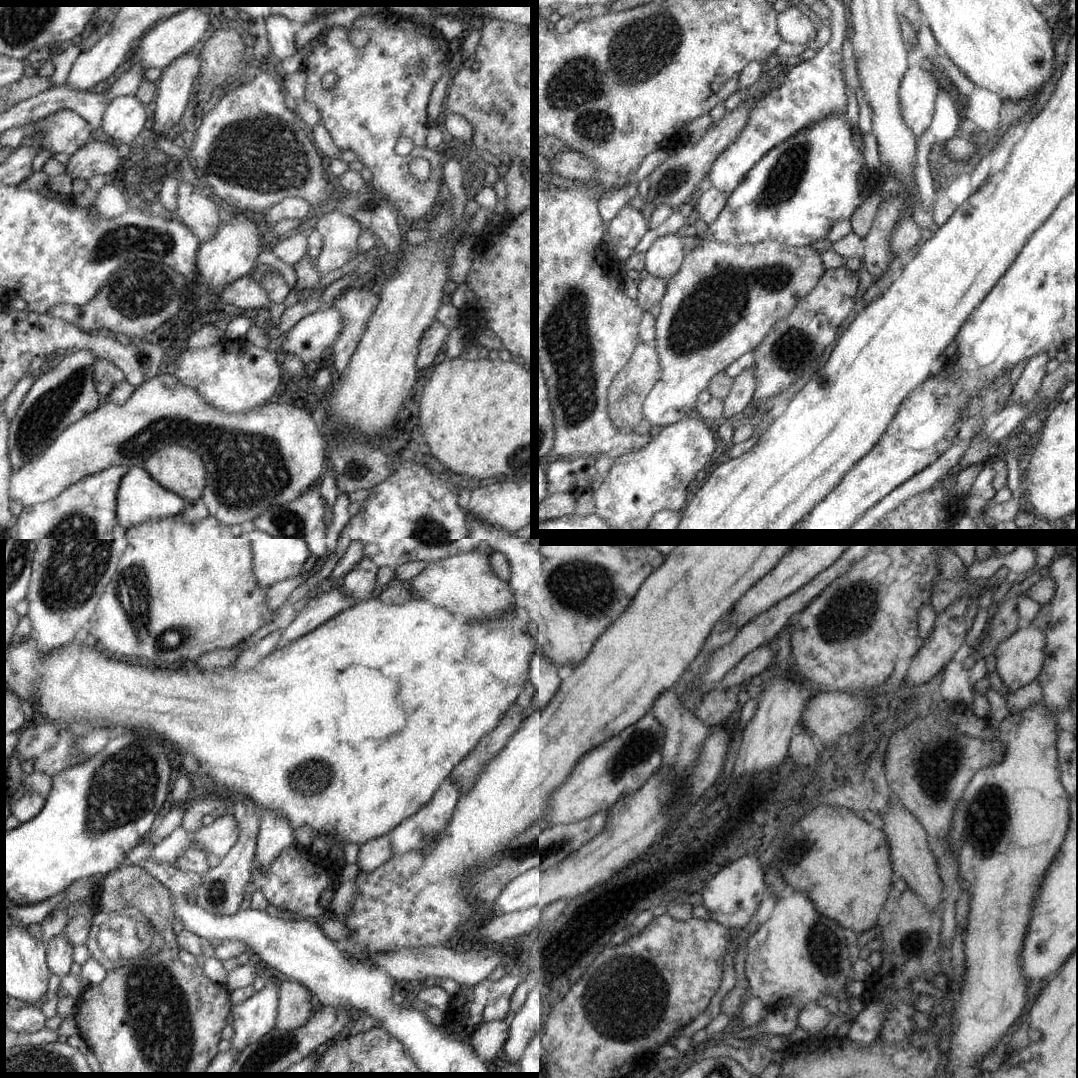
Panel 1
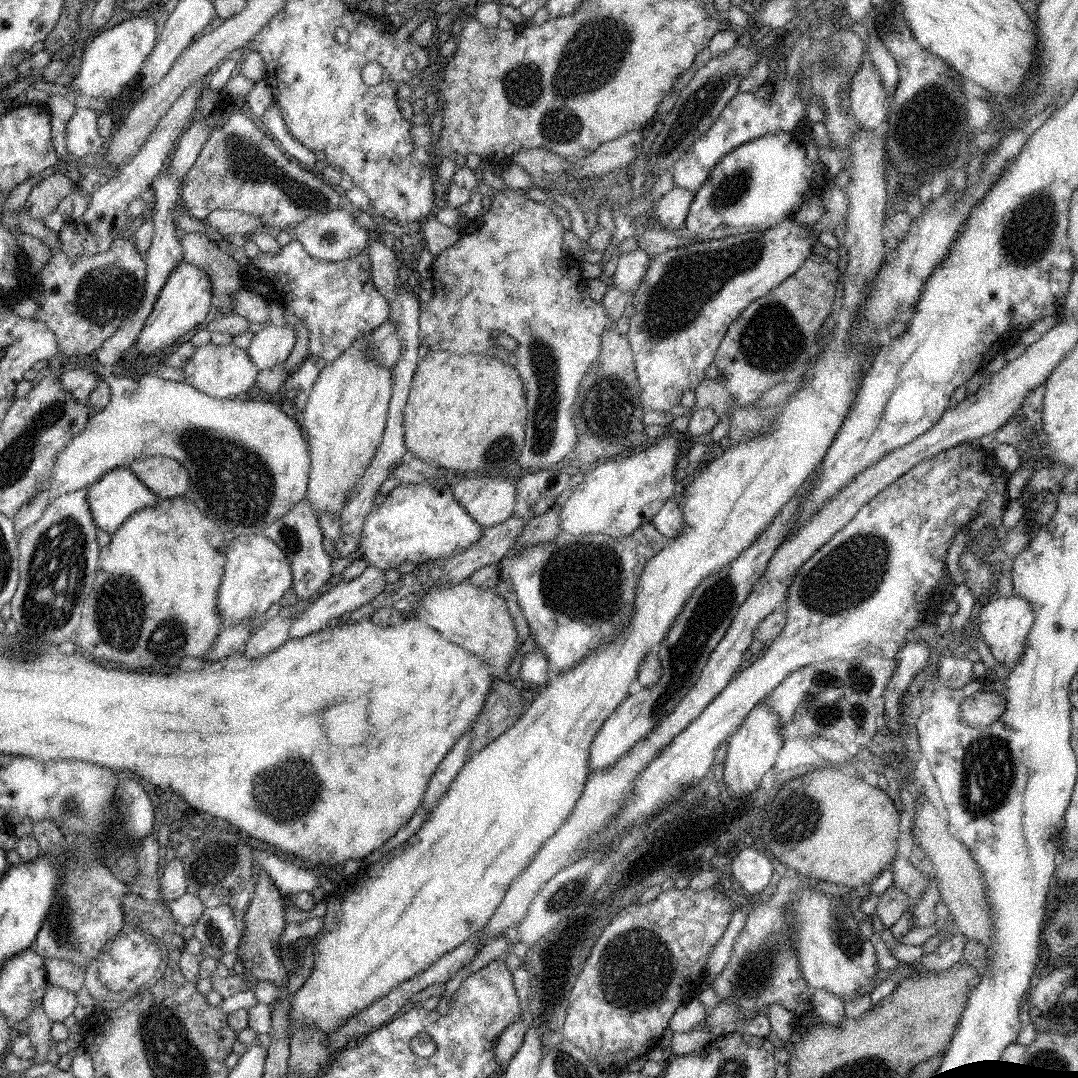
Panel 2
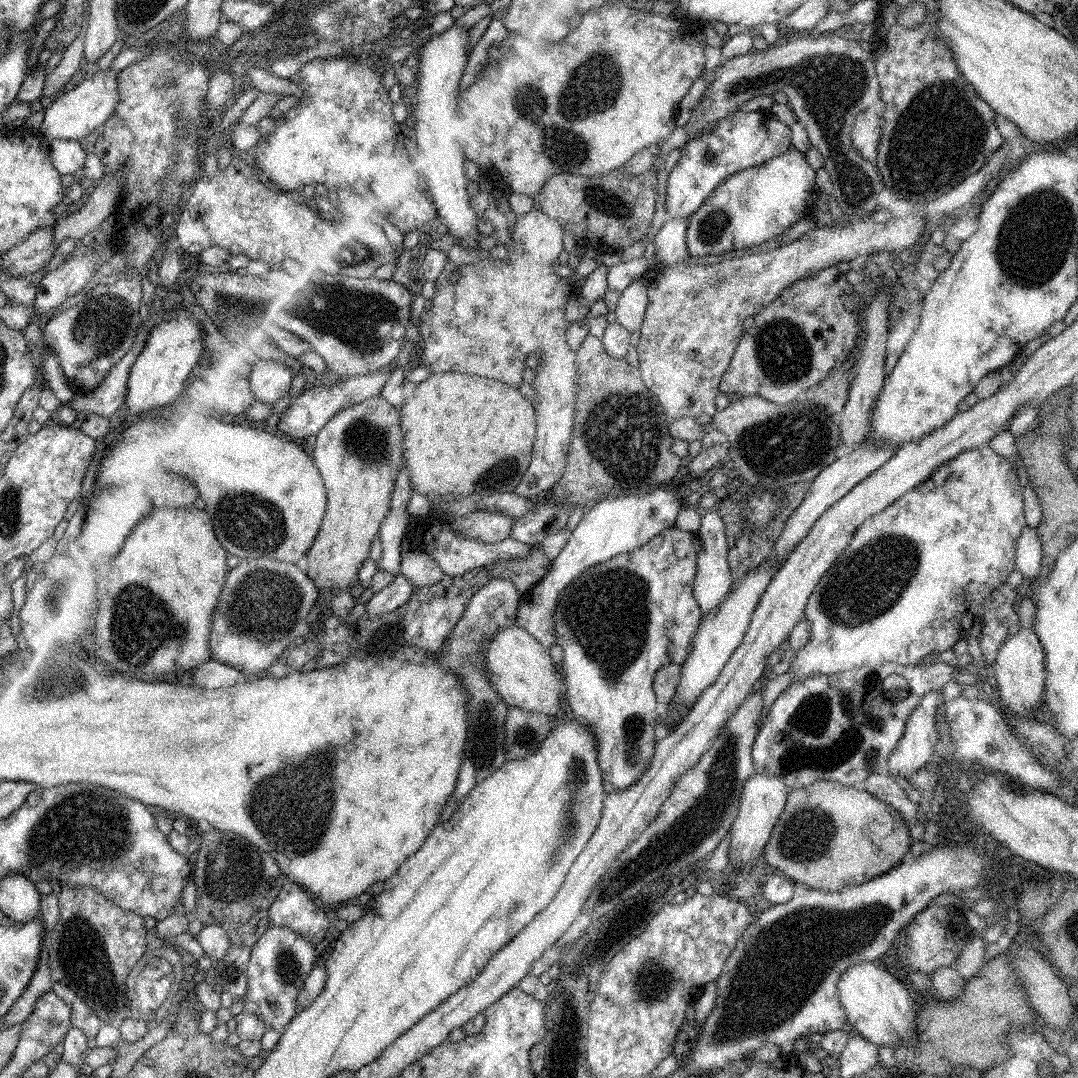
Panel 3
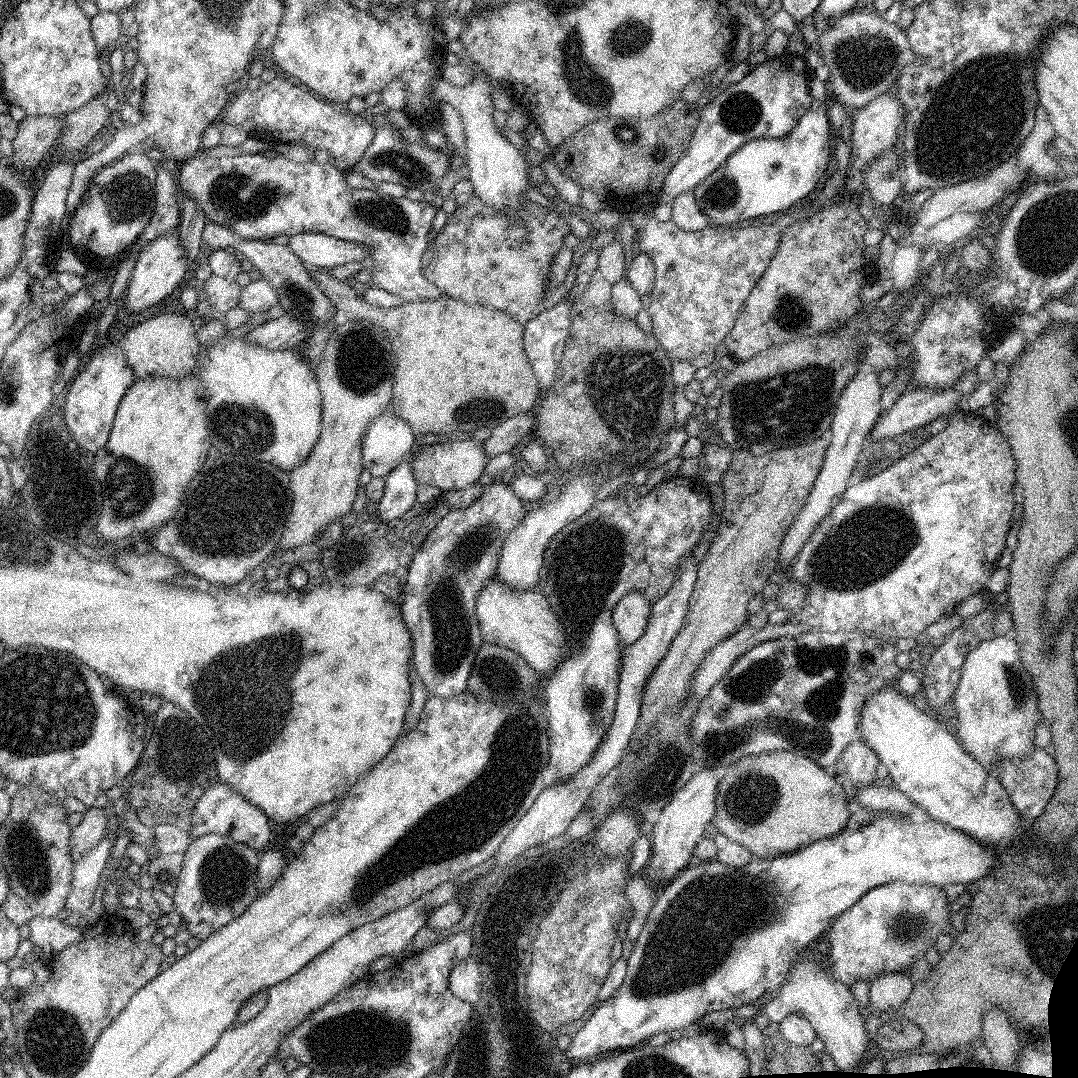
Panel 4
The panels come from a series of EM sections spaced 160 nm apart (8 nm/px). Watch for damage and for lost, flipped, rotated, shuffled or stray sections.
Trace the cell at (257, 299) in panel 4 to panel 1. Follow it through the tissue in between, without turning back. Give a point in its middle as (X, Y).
(312, 338)

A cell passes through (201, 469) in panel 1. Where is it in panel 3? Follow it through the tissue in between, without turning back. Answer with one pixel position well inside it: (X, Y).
(166, 490)

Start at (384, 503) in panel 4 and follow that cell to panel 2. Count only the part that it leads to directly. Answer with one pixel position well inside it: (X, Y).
(346, 597)

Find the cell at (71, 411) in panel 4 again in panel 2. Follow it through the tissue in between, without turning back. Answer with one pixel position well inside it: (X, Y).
(115, 499)

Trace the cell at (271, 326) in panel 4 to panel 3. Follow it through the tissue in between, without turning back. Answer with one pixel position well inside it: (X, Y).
(306, 416)

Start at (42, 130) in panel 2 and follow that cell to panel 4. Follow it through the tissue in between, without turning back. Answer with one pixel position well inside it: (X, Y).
(51, 63)

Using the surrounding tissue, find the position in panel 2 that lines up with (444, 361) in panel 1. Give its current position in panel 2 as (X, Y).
(430, 352)

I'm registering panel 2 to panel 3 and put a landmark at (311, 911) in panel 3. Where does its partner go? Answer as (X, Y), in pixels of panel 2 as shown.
(293, 890)

